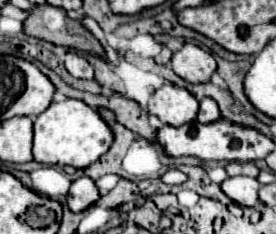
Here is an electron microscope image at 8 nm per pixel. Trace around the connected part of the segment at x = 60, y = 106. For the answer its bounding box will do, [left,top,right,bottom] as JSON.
[34,98,112,168]

